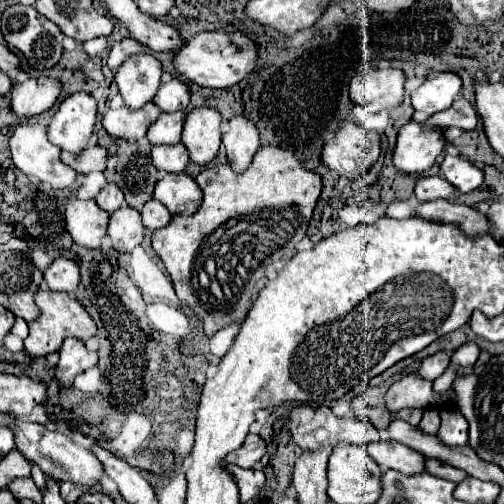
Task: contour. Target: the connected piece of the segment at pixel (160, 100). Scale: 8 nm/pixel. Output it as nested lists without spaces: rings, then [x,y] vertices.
[[[173,78],[171,82],[167,82],[159,88],[153,102],[161,108],[161,112],[185,110],[185,106],[189,104],[189,86],[183,80]]]

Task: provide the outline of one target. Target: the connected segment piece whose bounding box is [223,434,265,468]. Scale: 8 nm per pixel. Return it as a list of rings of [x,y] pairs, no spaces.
[[[247,434],[243,446],[239,450],[231,452],[229,456],[225,456],[223,460],[227,464],[237,464],[237,466],[243,466],[243,468],[255,468],[263,454],[265,454],[263,438],[257,436],[257,434]]]

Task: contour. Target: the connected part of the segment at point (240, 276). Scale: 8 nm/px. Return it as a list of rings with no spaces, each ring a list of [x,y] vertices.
[[[263,146],[263,148],[259,148],[259,152],[255,154],[251,166],[249,166],[243,174],[233,172],[231,166],[229,166],[227,162],[223,162],[223,164],[213,164],[213,166],[205,168],[205,170],[195,178],[195,182],[197,182],[199,188],[203,190],[203,204],[201,204],[201,208],[199,208],[197,214],[193,214],[193,216],[173,216],[171,222],[169,222],[165,228],[155,230],[155,232],[153,232],[153,250],[155,250],[155,254],[163,260],[167,272],[169,272],[169,276],[171,276],[171,280],[173,280],[177,298],[179,298],[187,308],[191,308],[191,312],[195,314],[195,318],[199,318],[199,320],[203,322],[203,334],[205,334],[207,338],[211,338],[211,336],[213,336],[215,332],[219,332],[221,328],[225,328],[225,326],[229,326],[229,324],[235,324],[237,320],[241,320],[241,318],[245,316],[245,312],[249,310],[249,304],[251,304],[253,290],[255,290],[257,282],[265,276],[267,266],[269,266],[271,262],[275,262],[275,260],[285,260],[285,258],[289,258],[289,256],[295,252],[295,244],[307,234],[307,226],[309,226],[309,220],[311,220],[311,214],[313,214],[313,208],[315,208],[315,204],[317,204],[317,198],[319,198],[319,194],[321,194],[321,186],[323,186],[323,184],[321,184],[321,178],[319,178],[317,174],[313,174],[313,172],[309,172],[309,170],[303,168],[303,162],[301,162],[293,152],[283,150],[283,148],[279,148],[279,146]]]

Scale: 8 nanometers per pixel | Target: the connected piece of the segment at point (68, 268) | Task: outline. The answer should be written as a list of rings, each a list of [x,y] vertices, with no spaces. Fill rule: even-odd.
[[[57,258],[43,274],[45,274],[45,282],[49,290],[67,292],[67,294],[73,294],[81,280],[77,264],[67,258]]]

